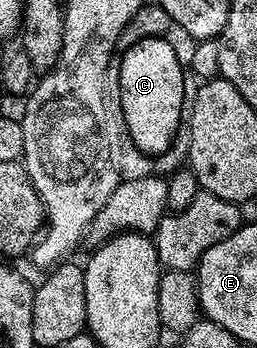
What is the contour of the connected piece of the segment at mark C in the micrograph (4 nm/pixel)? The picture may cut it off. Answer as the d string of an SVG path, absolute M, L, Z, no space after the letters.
M144 37L121 53L119 62L119 96L124 122L132 142L151 158L169 153L180 124L180 108L184 101L186 72L168 42L160 37Z

